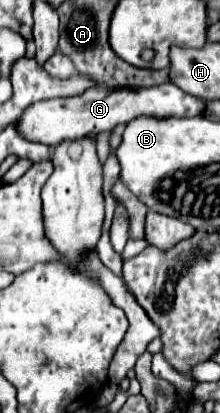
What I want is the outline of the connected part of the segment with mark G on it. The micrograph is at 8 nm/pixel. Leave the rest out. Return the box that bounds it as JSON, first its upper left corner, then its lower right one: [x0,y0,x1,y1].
[16,83,204,145]

